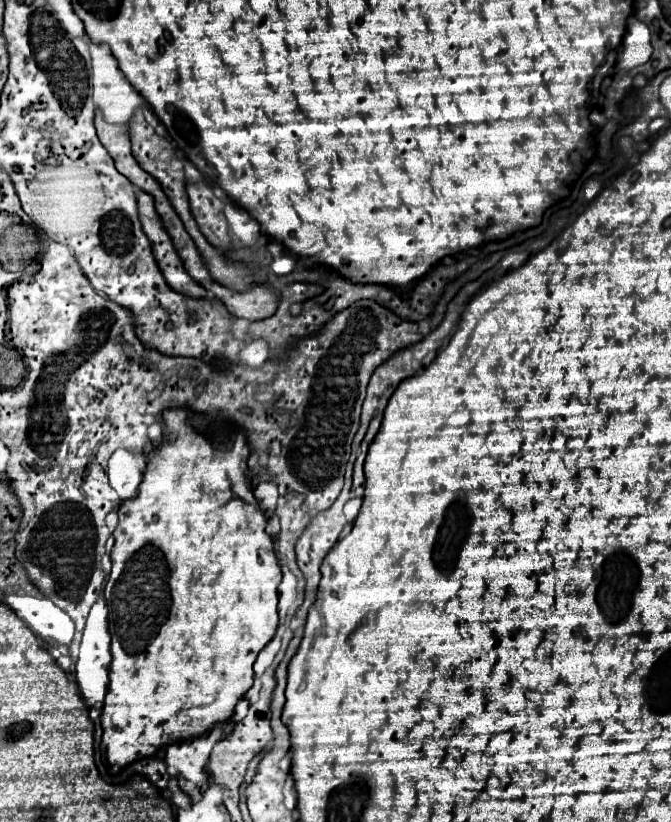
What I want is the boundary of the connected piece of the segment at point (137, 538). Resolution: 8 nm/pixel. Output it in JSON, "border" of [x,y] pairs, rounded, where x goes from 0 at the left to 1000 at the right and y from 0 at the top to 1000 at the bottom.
{"border":[[[255,498],[243,505],[246,524],[261,529],[258,539],[243,539],[231,546],[219,563],[219,575],[213,578],[213,588],[207,592],[207,602],[177,617],[177,639],[168,648],[171,663],[165,668],[165,685],[168,692],[162,697],[162,707],[154,717],[159,741],[162,741],[162,768],[165,768],[165,811],[162,811],[162,836],[156,858],[151,865],[151,882],[154,882],[154,901],[151,909],[156,914],[156,921],[165,933],[183,936],[192,928],[228,921],[240,911],[246,911],[255,904],[279,901],[300,897],[320,887],[329,880],[338,880],[347,870],[347,863],[356,850],[365,848],[365,843],[377,833],[377,807],[383,802],[383,794],[404,780],[404,775],[413,768],[416,751],[413,751],[413,714],[419,709],[419,692],[413,685],[413,675],[407,670],[407,656],[395,648],[398,629],[386,622],[386,612],[377,605],[377,592],[368,588],[368,556],[371,544],[362,527],[353,527],[353,534],[338,529],[297,529],[282,517],[282,500],[273,498]]]}

